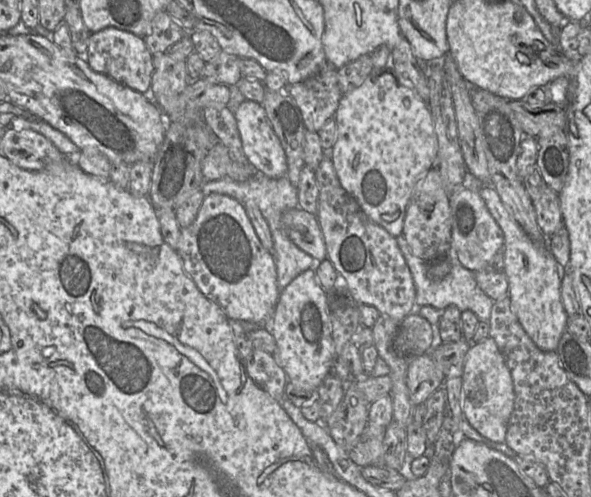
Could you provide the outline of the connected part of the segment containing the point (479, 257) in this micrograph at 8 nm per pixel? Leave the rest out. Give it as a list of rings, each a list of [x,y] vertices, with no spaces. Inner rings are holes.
[[[463,186],[449,198],[451,209],[452,256],[465,268],[476,272],[491,264],[495,254],[504,247],[504,234],[476,191]]]

